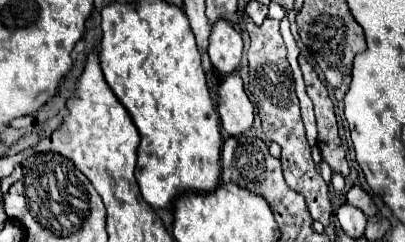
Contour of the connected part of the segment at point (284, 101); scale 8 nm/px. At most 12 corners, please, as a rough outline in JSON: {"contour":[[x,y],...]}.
{"contour":[[278,20],[250,34],[250,94],[288,186],[330,224]]}

